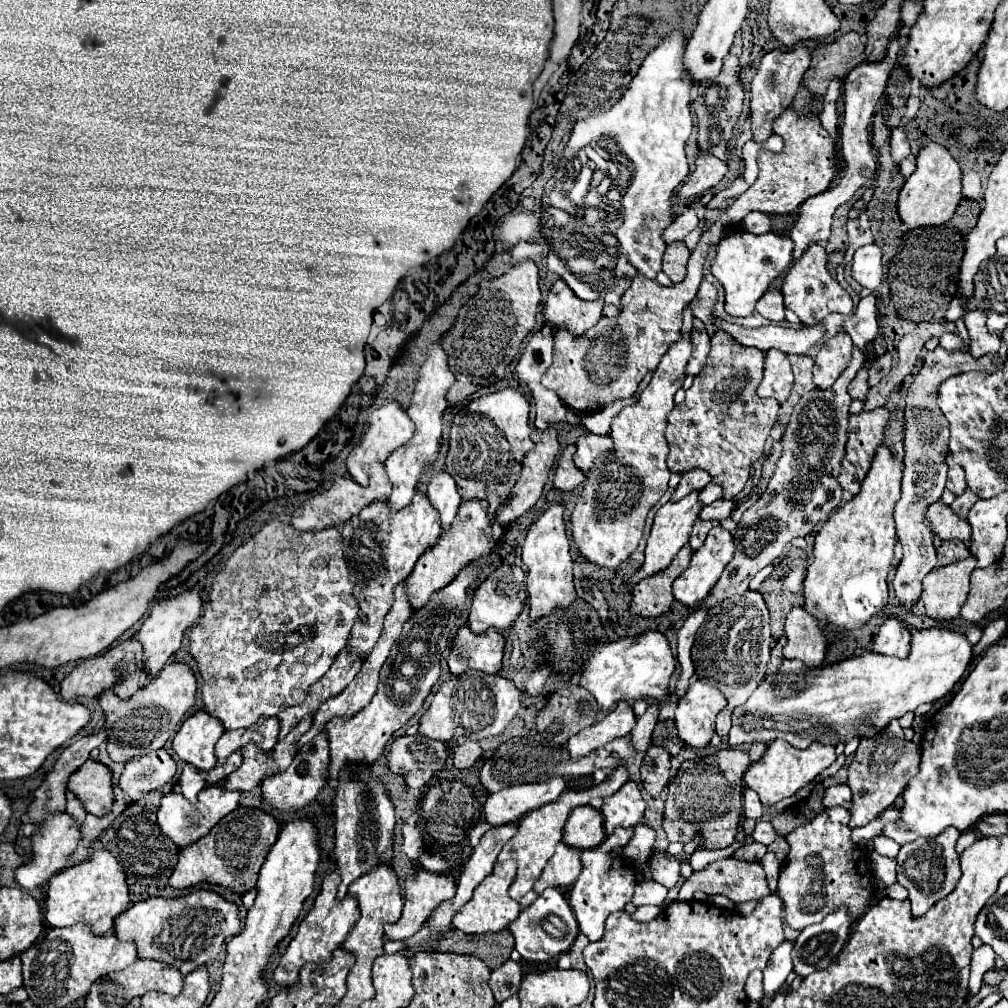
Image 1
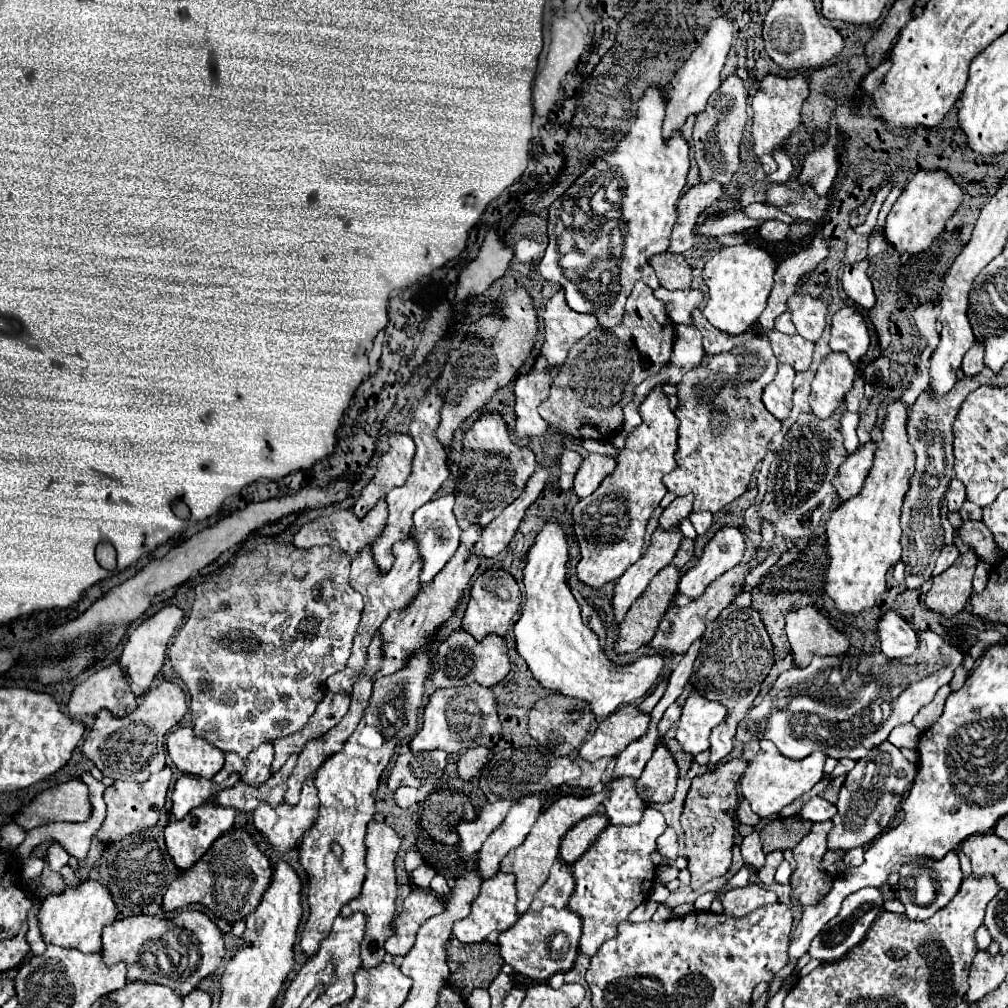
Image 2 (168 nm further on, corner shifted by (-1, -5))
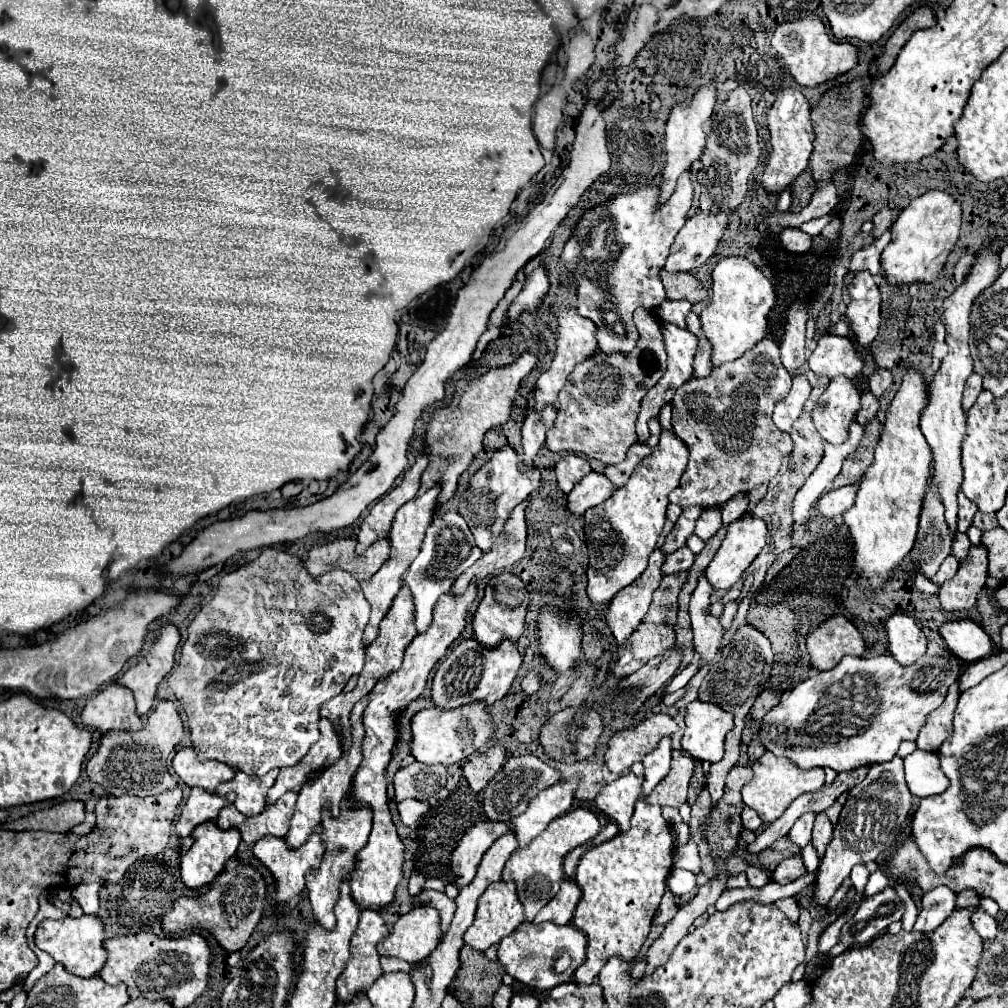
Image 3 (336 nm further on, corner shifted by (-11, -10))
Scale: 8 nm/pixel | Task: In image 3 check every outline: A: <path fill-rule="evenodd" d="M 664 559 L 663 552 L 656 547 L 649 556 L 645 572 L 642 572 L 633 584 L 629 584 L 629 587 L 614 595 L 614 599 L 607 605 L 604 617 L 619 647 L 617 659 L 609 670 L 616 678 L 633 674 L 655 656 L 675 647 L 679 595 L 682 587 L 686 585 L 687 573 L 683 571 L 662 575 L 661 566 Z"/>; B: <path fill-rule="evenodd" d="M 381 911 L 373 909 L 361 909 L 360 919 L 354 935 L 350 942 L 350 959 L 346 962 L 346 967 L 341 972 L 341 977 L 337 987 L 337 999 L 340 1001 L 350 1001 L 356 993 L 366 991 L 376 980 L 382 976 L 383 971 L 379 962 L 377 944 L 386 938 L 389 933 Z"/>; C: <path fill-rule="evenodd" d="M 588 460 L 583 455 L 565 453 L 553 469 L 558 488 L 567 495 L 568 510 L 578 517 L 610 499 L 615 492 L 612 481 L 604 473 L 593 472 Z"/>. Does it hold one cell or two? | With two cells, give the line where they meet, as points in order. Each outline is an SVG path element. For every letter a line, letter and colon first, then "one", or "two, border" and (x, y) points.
A: two, border (663, 575), (652, 593), (649, 605), (641, 621), (619, 647)
B: one
C: two, border (592, 472), (590, 471), (585, 475), (566, 494)

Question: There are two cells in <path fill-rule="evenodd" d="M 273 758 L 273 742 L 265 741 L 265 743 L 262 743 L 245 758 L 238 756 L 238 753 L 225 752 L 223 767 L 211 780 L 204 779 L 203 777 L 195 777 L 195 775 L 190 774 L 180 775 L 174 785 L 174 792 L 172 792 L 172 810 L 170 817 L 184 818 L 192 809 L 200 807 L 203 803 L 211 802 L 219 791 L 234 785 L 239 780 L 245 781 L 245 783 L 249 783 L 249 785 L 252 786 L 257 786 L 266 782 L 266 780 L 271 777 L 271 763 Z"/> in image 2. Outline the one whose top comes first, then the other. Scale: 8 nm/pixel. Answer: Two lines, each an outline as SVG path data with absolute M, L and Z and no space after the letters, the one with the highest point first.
M265 741L257 749L250 752L245 758L238 753L225 752L225 762L212 777L211 781L220 784L226 780L232 772L239 774L239 780L249 785L260 785L271 777L271 763L274 758L273 742Z
M232 772L220 784L204 779L203 777L195 777L195 775L180 775L174 785L174 792L172 792L170 817L184 818L192 809L200 807L203 803L211 802L219 791L234 785L238 781L239 774L235 772Z

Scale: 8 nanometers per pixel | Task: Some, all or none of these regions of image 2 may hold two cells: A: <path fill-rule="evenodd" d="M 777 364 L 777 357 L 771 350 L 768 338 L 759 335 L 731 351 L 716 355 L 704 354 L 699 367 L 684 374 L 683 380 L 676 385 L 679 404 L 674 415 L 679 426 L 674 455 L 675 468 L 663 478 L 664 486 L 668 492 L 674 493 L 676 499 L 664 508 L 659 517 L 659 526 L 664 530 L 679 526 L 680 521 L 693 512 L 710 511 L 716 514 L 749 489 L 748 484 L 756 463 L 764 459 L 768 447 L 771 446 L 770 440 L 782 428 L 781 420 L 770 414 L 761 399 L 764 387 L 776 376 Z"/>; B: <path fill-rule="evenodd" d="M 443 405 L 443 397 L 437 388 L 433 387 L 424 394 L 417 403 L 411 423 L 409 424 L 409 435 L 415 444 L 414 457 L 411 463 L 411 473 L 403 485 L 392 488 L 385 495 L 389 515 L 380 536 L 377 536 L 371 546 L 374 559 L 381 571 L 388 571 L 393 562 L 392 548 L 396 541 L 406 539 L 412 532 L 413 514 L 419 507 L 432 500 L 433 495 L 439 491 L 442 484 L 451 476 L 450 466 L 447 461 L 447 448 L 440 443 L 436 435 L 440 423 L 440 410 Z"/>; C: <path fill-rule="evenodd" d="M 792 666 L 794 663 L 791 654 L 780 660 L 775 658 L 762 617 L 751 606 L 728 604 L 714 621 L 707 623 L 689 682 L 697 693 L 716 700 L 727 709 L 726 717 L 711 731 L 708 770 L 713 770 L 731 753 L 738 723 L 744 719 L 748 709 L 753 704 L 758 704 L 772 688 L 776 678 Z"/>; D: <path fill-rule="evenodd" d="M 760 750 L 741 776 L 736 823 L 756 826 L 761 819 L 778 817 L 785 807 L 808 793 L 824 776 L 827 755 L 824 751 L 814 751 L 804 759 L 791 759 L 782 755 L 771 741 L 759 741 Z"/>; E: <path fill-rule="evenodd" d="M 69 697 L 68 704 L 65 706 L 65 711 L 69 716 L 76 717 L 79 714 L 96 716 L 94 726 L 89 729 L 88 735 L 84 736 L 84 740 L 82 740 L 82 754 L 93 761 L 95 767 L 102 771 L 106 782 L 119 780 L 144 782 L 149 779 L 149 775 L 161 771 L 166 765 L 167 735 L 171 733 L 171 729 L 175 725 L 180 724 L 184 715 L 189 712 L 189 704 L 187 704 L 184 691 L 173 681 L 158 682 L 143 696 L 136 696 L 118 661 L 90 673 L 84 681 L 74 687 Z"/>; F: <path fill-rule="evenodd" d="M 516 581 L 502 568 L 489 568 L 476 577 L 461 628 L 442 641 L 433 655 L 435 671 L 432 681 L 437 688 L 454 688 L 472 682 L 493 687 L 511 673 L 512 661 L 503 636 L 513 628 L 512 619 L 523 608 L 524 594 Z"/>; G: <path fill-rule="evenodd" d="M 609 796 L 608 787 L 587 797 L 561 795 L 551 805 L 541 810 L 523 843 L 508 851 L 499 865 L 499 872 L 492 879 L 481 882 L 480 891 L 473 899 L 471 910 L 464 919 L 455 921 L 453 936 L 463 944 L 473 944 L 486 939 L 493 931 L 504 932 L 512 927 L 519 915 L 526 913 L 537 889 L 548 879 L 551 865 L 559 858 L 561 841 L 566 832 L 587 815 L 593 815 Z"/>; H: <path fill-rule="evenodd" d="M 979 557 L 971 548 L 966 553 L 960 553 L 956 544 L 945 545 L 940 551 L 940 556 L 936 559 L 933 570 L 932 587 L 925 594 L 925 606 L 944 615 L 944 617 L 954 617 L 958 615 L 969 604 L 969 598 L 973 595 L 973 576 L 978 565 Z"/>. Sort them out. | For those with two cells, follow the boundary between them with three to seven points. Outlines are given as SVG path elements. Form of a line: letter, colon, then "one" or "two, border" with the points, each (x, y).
A: two, border (676, 496), (692, 493), (694, 495), (693, 511)
B: one
C: two, border (776, 659), (761, 682), (760, 690), (754, 700), (755, 703)
D: two, border (740, 797), (742, 796), (761, 818)
E: two, border (139, 696), (137, 705), (127, 714), (120, 716), (102, 708), (95, 715)
F: two, border (460, 628), (465, 630), (475, 640), (481, 640), (490, 633), (502, 636)
G: two, border (499, 871), (510, 872), (514, 876), (516, 889), (515, 907), (519, 914)
H: two, border (960, 553), (945, 570), (933, 576)

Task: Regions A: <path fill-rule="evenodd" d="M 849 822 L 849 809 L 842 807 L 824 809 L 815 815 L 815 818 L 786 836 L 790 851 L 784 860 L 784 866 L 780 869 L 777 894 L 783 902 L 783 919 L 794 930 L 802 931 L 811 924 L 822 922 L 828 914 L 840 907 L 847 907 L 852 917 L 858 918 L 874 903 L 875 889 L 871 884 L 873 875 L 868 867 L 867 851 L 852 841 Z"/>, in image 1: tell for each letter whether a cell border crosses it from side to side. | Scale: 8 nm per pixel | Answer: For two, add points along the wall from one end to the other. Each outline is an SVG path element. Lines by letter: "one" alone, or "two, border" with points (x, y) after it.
A: one

